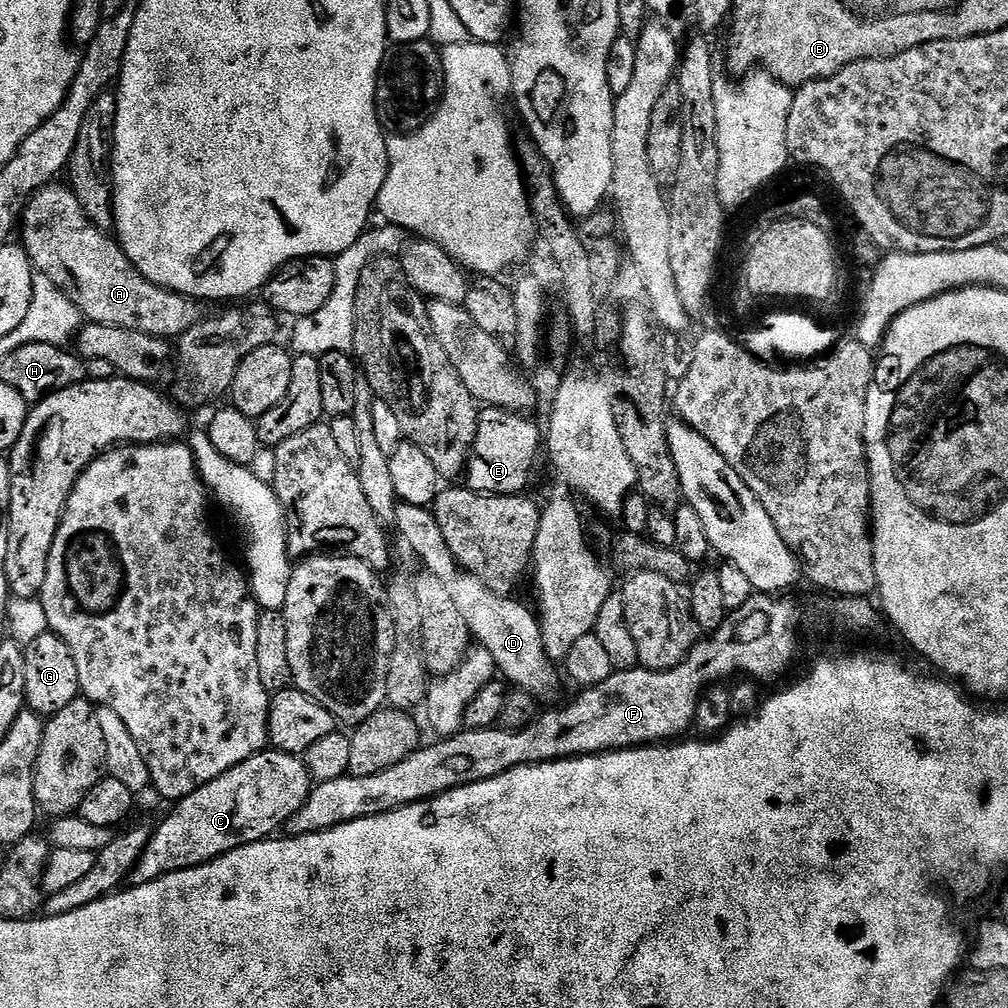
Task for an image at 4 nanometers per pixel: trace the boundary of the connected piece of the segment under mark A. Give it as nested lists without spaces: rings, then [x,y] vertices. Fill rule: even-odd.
[[[50,183],[45,188],[38,189],[29,198],[18,221],[18,236],[19,232],[22,247],[30,258],[33,269],[50,278],[54,286],[72,300],[85,321],[102,326],[114,326],[122,330],[138,330],[138,334],[179,338],[185,336],[191,328],[205,319],[205,305],[201,301],[192,300],[189,296],[172,292],[168,288],[159,288],[154,282],[147,280],[132,265],[119,243],[107,231],[94,226],[86,218],[86,214],[82,214],[82,206],[78,206],[78,198],[71,188],[63,183]]]

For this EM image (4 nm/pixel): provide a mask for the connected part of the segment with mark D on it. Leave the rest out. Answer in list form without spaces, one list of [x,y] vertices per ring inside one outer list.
[[[400,502],[396,506],[395,531],[400,531],[408,548],[424,563],[429,572],[435,572],[442,578],[450,598],[472,631],[473,641],[479,647],[490,650],[490,658],[494,658],[496,671],[509,685],[521,692],[531,692],[537,698],[543,698],[556,684],[556,672],[553,661],[548,659],[540,637],[540,621],[531,607],[519,604],[512,596],[499,596],[486,586],[482,586],[477,576],[471,576],[459,567],[456,559],[450,554],[446,540],[442,538],[442,530],[436,521],[435,511],[422,506],[410,506]]]

